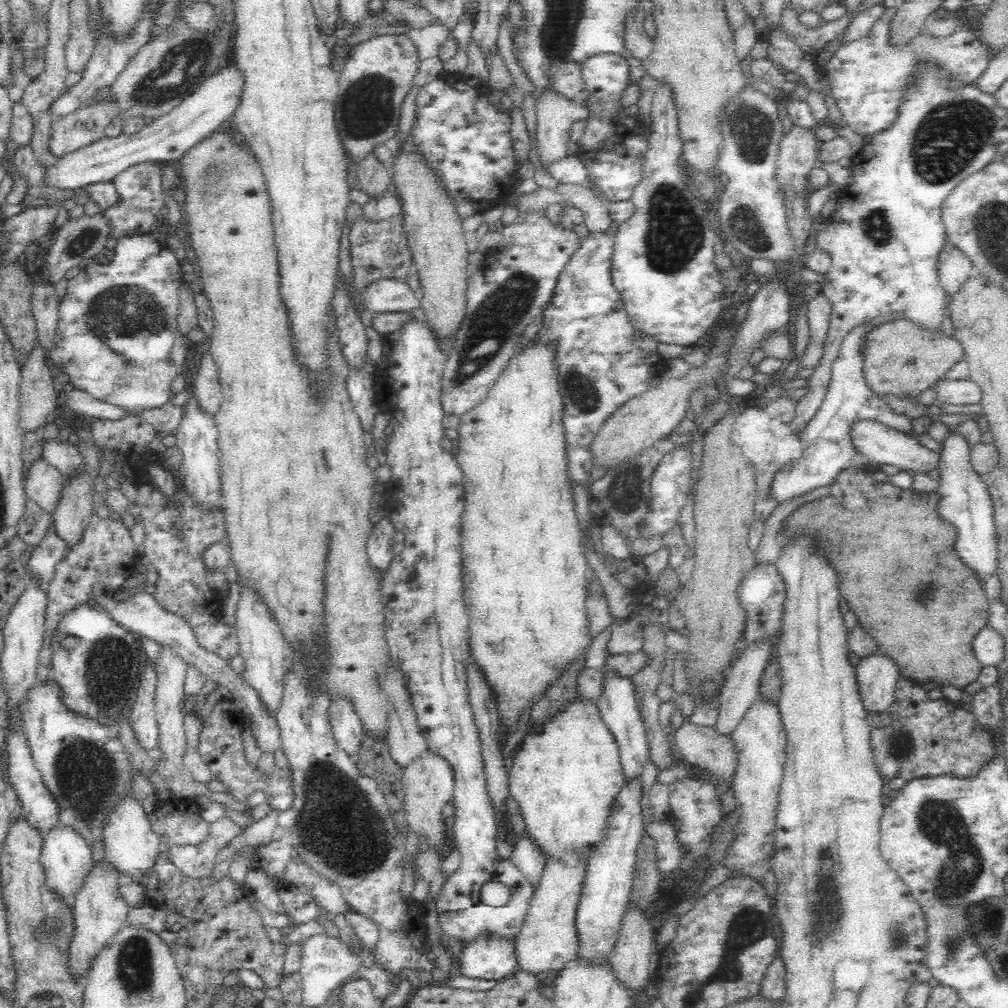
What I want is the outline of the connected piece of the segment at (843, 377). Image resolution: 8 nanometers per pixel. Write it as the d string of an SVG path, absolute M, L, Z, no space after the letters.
M866 320L862 325L852 328L842 339L838 354L831 362L831 379L824 400L812 420L799 434L802 452L798 457L787 462L774 478L772 491L778 499L778 504L807 493L822 484L834 482L834 478L844 470L856 470L860 466L865 466L868 460L856 449L850 435L850 430L856 422L874 420L903 433L909 434L912 431L912 418L906 414L896 414L888 403L872 392L866 384L866 377L864 377L866 342L870 330L874 328L874 320Z

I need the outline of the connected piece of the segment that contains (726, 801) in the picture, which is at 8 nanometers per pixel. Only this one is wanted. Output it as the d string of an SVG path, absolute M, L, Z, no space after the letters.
M684 720L676 730L671 732L671 741L672 747L680 758L679 761L684 761L690 766L700 766L700 768L705 769L709 774L713 774L721 780L723 788L721 801L724 812L729 813L732 811L736 806L736 790L735 786L732 785L732 778L734 778L736 768L738 768L738 757L735 742L731 735L722 734L711 726L699 726Z

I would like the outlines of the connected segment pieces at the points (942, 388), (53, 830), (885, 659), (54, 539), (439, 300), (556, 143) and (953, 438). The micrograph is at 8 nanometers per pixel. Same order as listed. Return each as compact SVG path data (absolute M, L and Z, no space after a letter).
M972 380L944 381L935 385L936 398L941 402L966 406L966 404L978 404L982 400L982 389Z
M60 822L50 827L43 834L43 851L41 854L50 890L58 891L62 897L74 900L75 892L82 884L82 879L91 865L91 850L92 846L88 844L86 837L82 837L82 833L76 831L74 827Z
M880 649L861 659L855 669L866 712L887 712L894 700L895 684L900 675L898 666L890 656L882 654Z
M52 514L50 528L46 530L44 538L40 540L38 546L33 549L27 568L31 576L37 576L43 585L48 586L52 576L54 576L54 567L58 562L62 562L69 545L66 540L60 537L55 528L55 519Z
M402 150L393 158L393 185L402 197L402 215L407 243L418 267L421 295L428 328L435 336L438 348L446 357L452 352L456 333L466 317L468 249L462 229L462 220L455 213L452 201L439 186L438 179L419 154Z
M544 87L539 90L538 98L535 98L536 121L537 121L537 139L538 156L544 169L545 164L554 159L568 155L567 146L570 143L570 128L574 122L585 120L587 112L583 106L577 104L574 100L569 100L564 94L552 87Z
M950 430L940 450L942 468L937 475L939 484L937 490L942 495L942 500L940 500L938 508L942 508L939 512L958 528L959 534L955 550L965 563L979 575L984 585L984 580L988 576L996 574L998 562L994 520L992 519L994 508L983 476L979 475L969 463L969 452L970 448L967 442Z

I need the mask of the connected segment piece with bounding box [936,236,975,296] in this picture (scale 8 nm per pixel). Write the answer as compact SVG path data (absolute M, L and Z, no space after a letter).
M947 236L937 256L936 270L945 294L950 296L975 272L970 259Z

